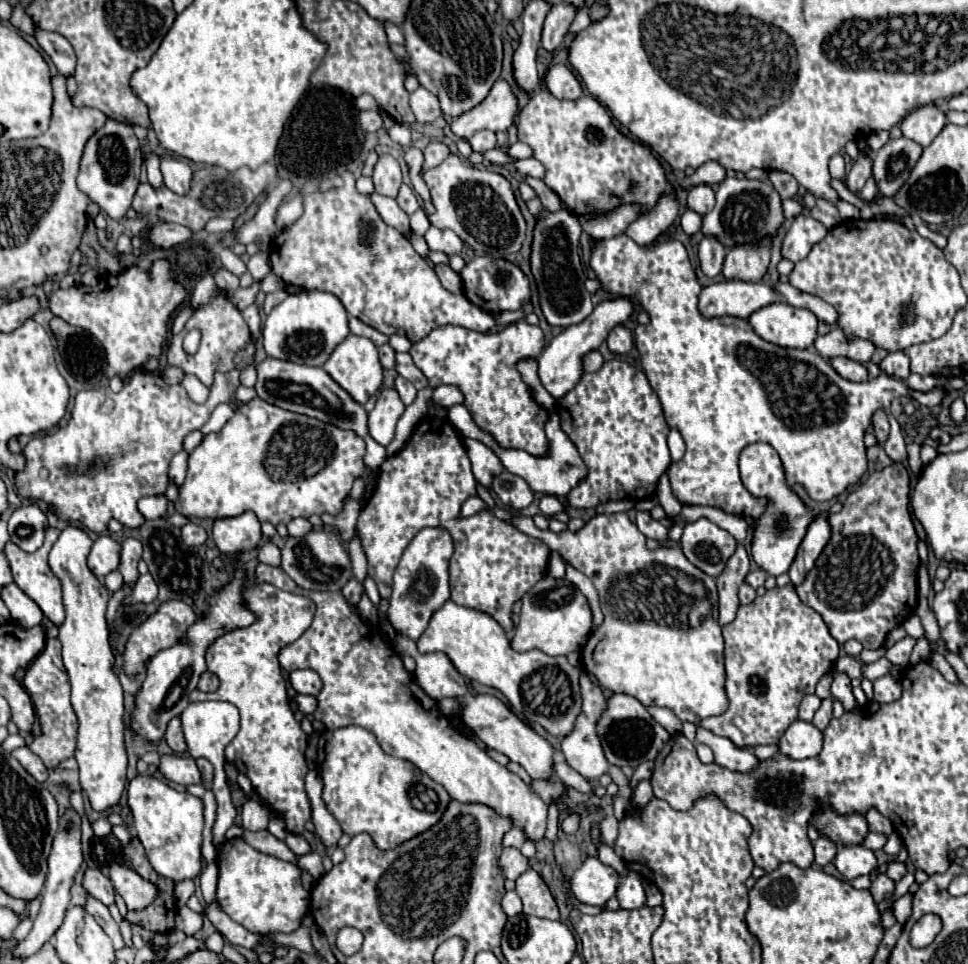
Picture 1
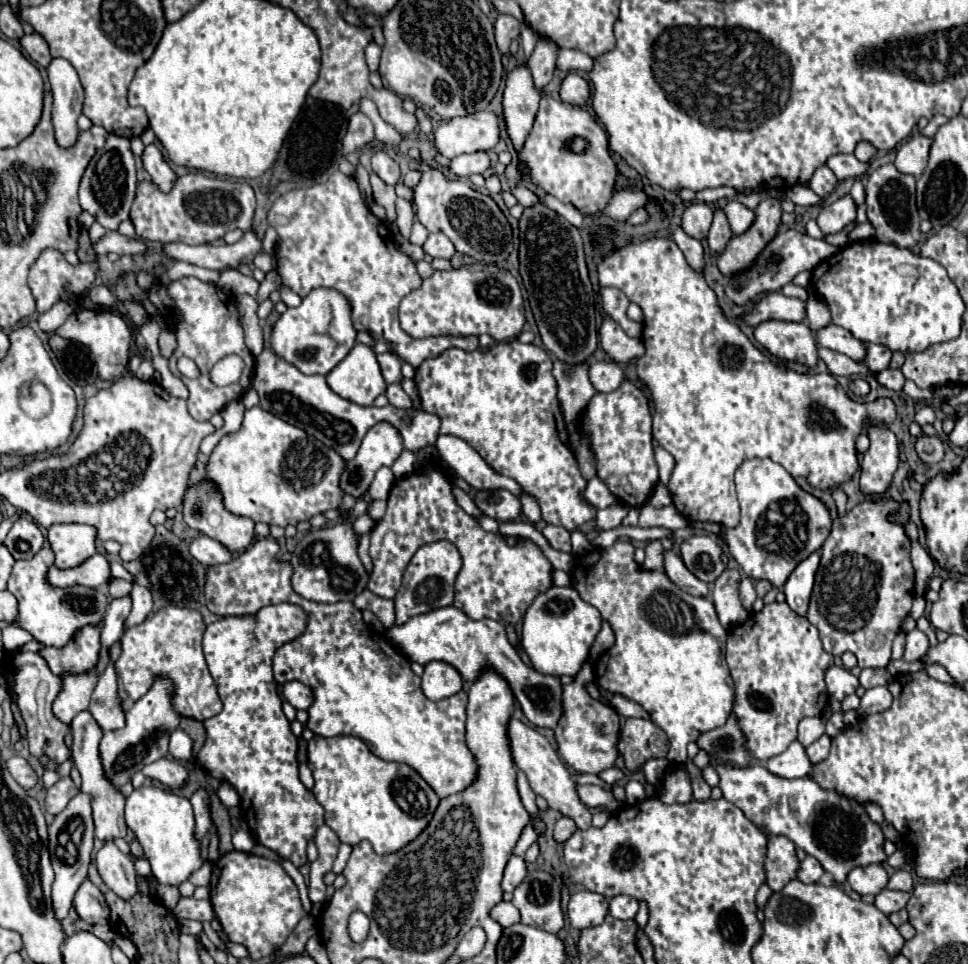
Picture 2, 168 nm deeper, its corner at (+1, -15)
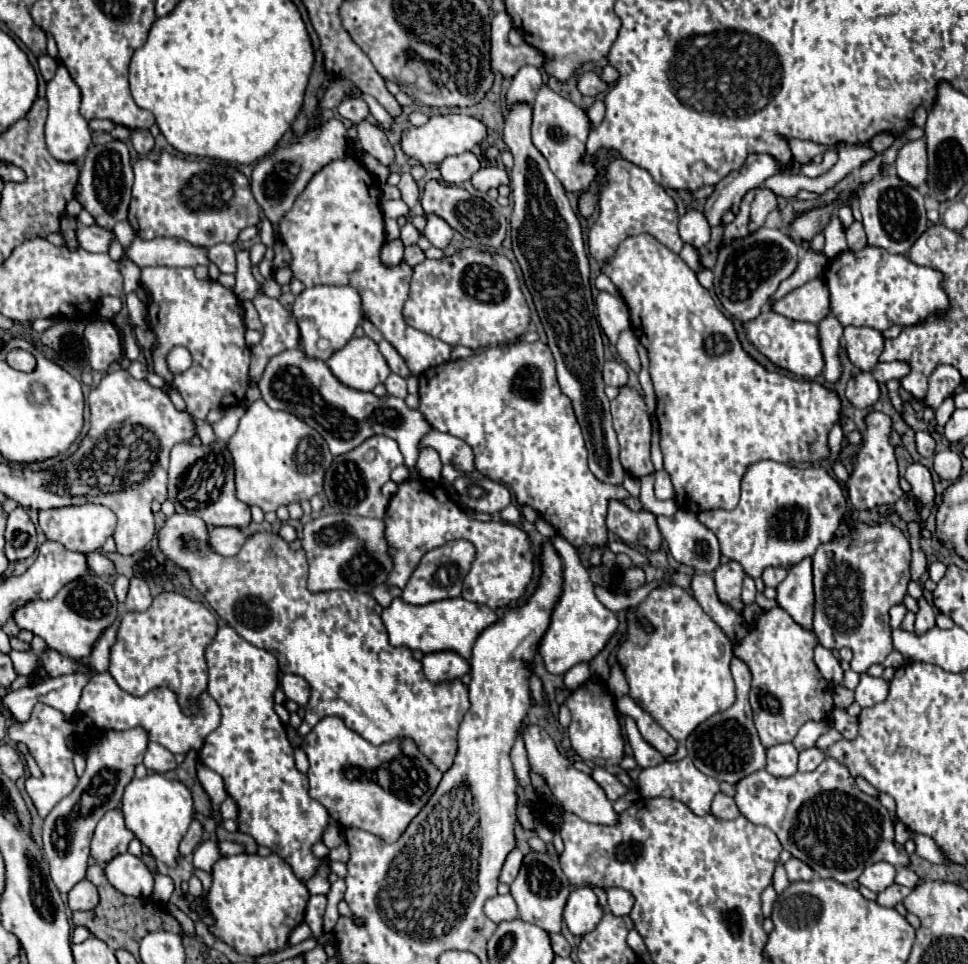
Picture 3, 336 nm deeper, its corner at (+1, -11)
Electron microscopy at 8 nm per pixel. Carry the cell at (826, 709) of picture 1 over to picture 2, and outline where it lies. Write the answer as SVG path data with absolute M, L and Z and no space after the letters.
M822 734L816 742L812 742L806 752L808 752L808 758L812 760L812 764L818 764L820 760L824 760L828 756L828 750L830 750L830 736L828 734Z

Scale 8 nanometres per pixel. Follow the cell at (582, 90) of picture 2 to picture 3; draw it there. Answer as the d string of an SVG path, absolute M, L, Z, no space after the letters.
M584 72L578 80L578 88L584 96L598 96L608 90L608 84L596 72Z

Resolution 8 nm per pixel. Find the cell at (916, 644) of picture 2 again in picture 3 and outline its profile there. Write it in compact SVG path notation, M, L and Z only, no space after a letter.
M922 596L918 598L918 612L916 612L916 632L926 632L928 628L934 628L934 608L928 604L928 600Z

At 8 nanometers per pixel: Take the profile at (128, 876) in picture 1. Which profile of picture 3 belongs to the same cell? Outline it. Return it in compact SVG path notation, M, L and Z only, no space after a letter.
M120 854L106 866L106 878L110 884L126 894L126 896L136 896L136 898L148 898L154 888L154 876L146 868L146 864L132 856L132 854Z

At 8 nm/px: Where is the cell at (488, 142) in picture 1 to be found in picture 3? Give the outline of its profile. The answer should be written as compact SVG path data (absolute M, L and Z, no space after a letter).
M464 152L460 156L450 156L448 160L444 160L438 168L442 174L442 180L446 184L454 184L460 186L462 182L470 180L470 176L480 170L480 158L474 156L472 152Z

